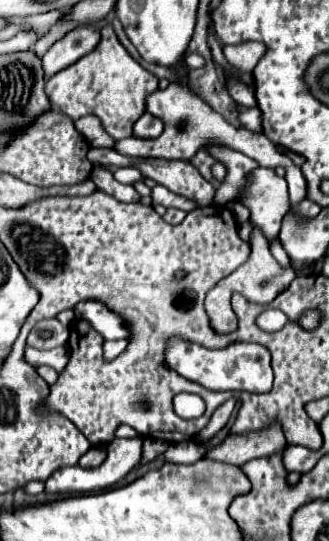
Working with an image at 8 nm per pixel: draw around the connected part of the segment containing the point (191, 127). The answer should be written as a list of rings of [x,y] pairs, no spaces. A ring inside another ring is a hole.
[[[173,81],[167,89],[159,89],[159,91],[151,93],[151,97],[147,97],[147,111],[153,113],[153,115],[159,115],[159,119],[165,121],[165,131],[155,139],[129,137],[129,139],[121,139],[121,141],[115,143],[111,139],[111,135],[103,129],[99,117],[95,117],[95,115],[87,115],[87,117],[77,119],[75,129],[85,137],[85,141],[91,147],[115,147],[123,155],[129,155],[129,157],[191,159],[195,155],[195,151],[201,149],[203,145],[219,143],[219,145],[225,145],[225,147],[231,147],[231,149],[237,149],[237,151],[249,155],[251,159],[255,159],[263,167],[277,167],[277,165],[285,167],[285,179],[289,183],[291,203],[297,205],[301,199],[307,199],[307,181],[305,181],[301,169],[287,155],[279,153],[273,143],[267,143],[263,133],[251,133],[247,129],[239,129],[239,127],[229,125],[217,111],[213,111],[205,101],[201,101],[185,83]]]

